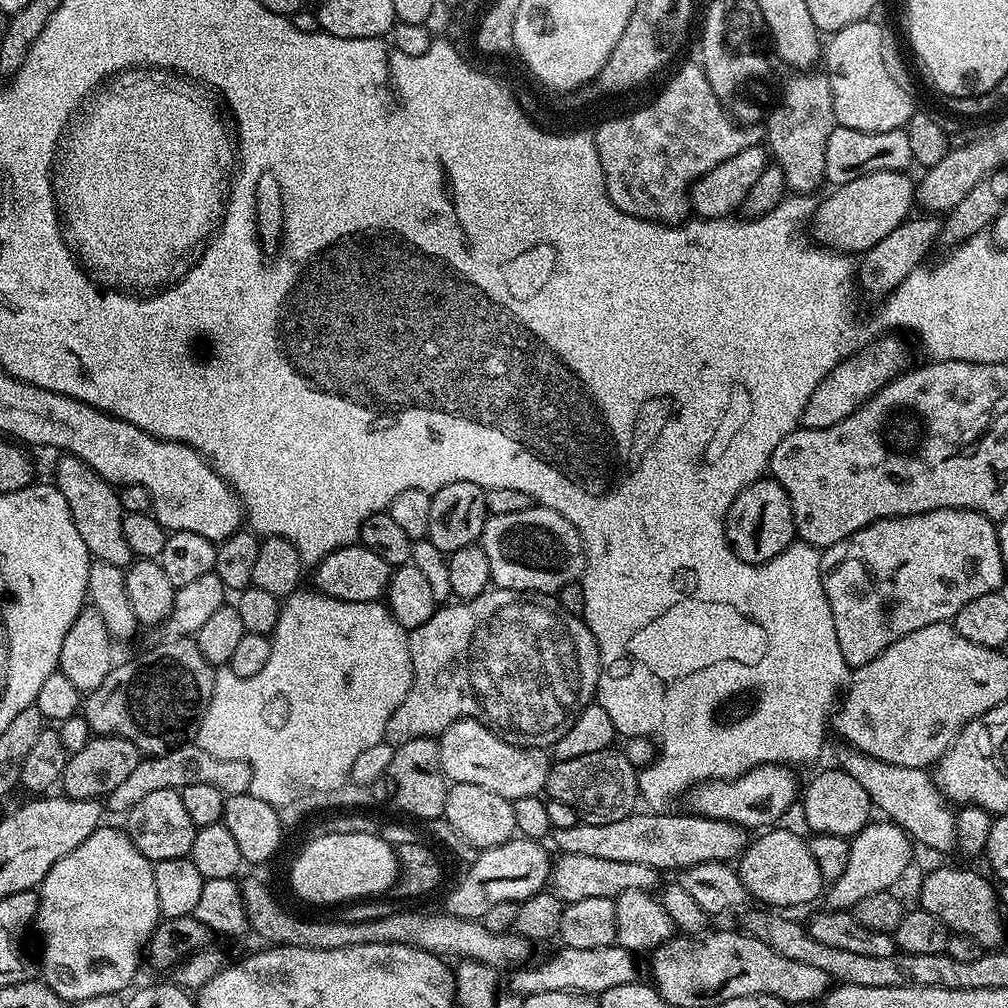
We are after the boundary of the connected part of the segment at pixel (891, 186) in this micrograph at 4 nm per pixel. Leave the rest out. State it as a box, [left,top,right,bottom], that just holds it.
[810,170,916,254]

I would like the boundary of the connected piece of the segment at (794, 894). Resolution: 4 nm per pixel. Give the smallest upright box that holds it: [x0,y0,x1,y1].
[738,826,826,910]

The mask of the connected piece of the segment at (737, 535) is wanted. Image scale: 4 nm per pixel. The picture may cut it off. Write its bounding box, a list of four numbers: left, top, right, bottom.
[724,478,797,564]

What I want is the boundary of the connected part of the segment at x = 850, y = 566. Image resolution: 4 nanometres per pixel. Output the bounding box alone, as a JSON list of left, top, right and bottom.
[820,508,1005,670]

